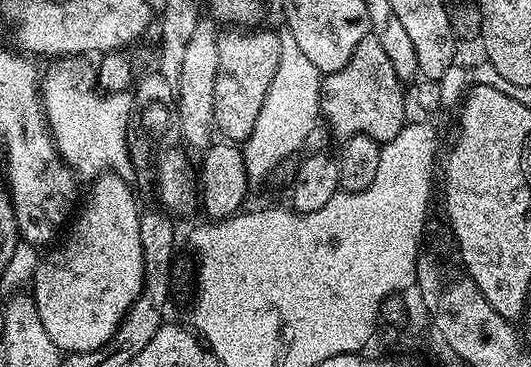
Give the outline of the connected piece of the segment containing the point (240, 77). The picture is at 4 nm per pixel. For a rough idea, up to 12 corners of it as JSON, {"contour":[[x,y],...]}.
{"contour":[[274,30],[217,43],[213,121],[243,144],[282,58]]}

